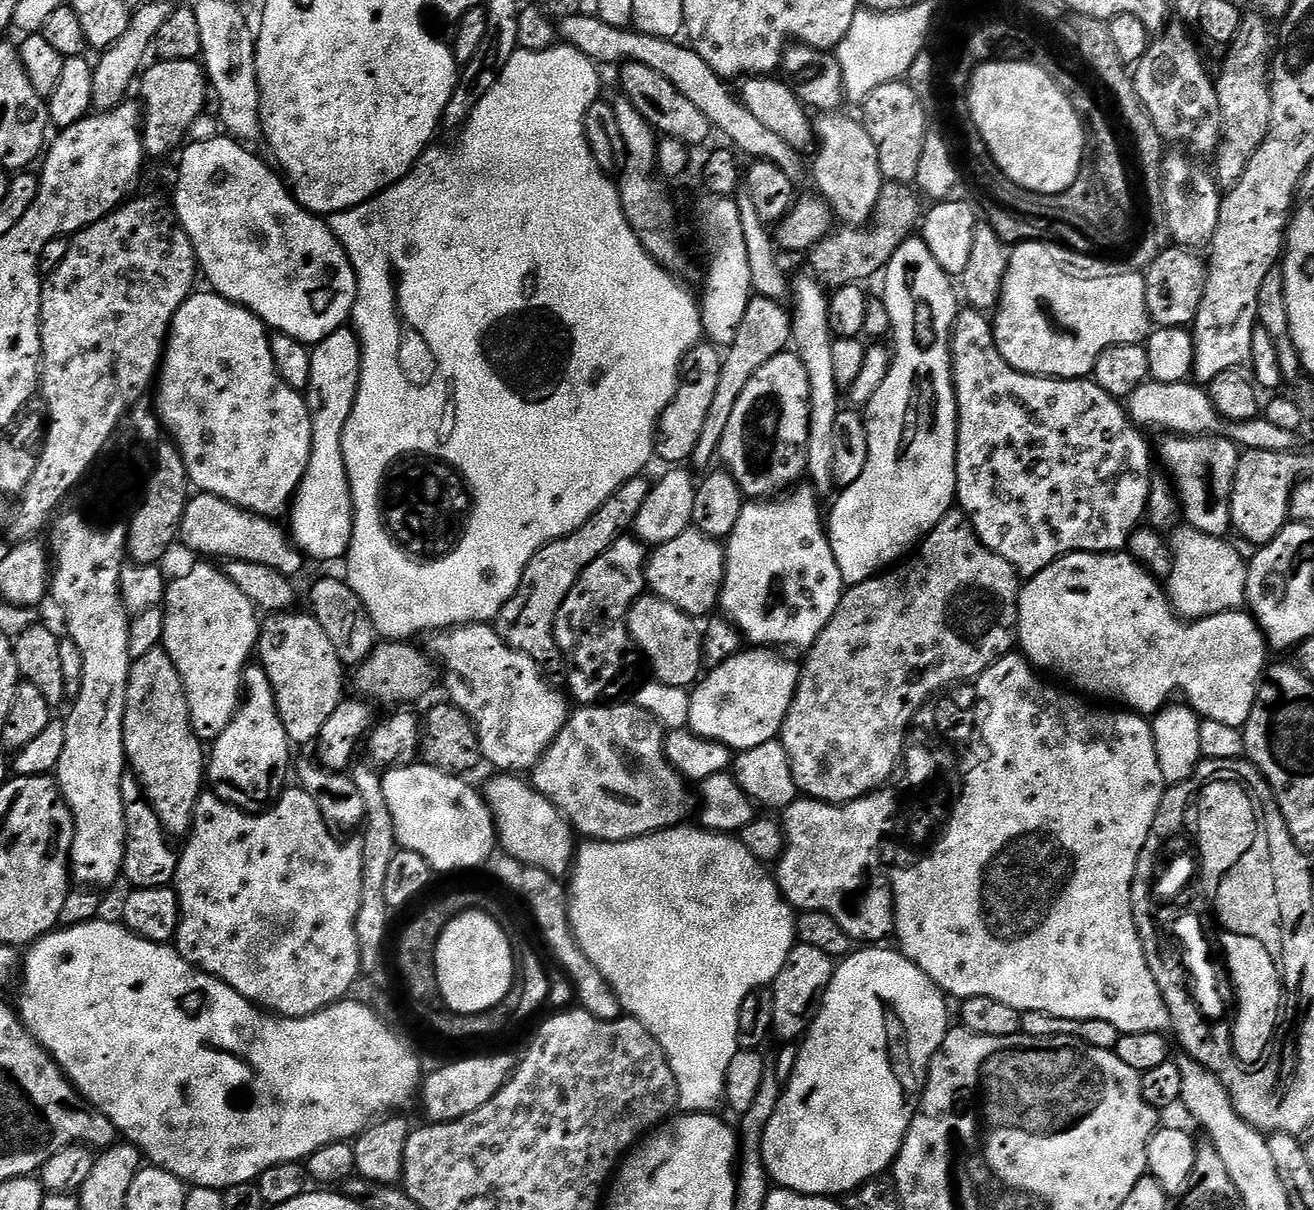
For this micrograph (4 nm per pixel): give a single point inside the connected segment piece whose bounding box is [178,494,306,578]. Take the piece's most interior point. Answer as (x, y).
(210, 527)

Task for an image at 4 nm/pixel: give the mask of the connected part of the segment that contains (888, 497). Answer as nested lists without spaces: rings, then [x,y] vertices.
[[[911,236],[904,240],[903,244],[891,256],[890,262],[885,266],[882,279],[884,279],[882,299],[886,312],[889,314],[889,326],[891,328],[890,355],[892,365],[888,367],[888,373],[882,382],[882,386],[878,386],[874,398],[870,398],[870,402],[866,406],[868,417],[864,420],[864,436],[868,439],[868,444],[866,443],[866,464],[862,470],[862,478],[858,478],[858,482],[854,482],[849,488],[843,489],[839,493],[840,497],[837,498],[836,505],[833,506],[832,513],[828,516],[828,522],[826,518],[826,543],[830,549],[832,562],[838,576],[841,576],[846,582],[845,585],[848,586],[873,579],[885,570],[891,569],[897,562],[903,561],[924,537],[929,536],[946,519],[949,515],[948,511],[954,508],[956,498],[956,417],[954,415],[954,389],[950,377],[950,337],[958,320],[957,297],[955,295],[952,297],[948,293],[949,281],[944,279],[943,273],[936,268],[929,247],[918,236]]]

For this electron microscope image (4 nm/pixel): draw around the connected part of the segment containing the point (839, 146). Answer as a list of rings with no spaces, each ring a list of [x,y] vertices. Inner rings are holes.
[[[824,114],[814,124],[818,141],[816,161],[812,164],[812,180],[825,204],[848,226],[863,226],[872,216],[874,206],[882,194],[880,169],[873,160],[874,149],[859,119],[847,120],[841,114]],[[820,144],[820,149],[819,148]]]

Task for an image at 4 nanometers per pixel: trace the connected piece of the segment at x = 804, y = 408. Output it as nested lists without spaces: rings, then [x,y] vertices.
[[[794,354],[770,358],[770,362],[766,362],[766,366],[746,382],[746,390],[742,390],[738,402],[734,402],[734,414],[730,414],[718,453],[719,459],[724,459],[729,472],[727,475],[739,489],[741,497],[752,502],[768,502],[792,490],[787,488],[794,487],[800,476],[802,480],[808,463],[808,406],[808,383],[800,359]]]

